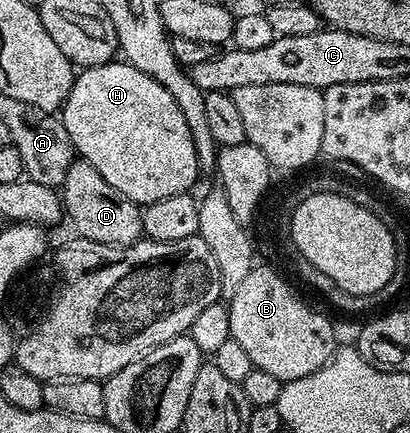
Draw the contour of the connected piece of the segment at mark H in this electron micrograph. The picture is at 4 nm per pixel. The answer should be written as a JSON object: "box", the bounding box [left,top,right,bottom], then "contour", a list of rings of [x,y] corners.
{"box":[60,59,200,207],"contour":[[[122,59],[107,65],[83,68],[60,110],[75,154],[92,163],[120,195],[139,207],[168,199],[168,195],[191,192],[200,180],[192,131],[184,123],[184,111],[156,79],[144,75]]]}

